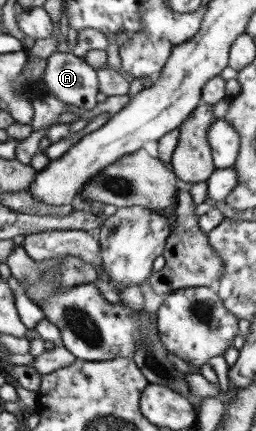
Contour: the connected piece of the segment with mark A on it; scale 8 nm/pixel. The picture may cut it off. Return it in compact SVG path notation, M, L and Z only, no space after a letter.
M55 52L46 63L43 82L47 95L88 111L96 105L98 83L96 69L89 67L90 63L71 52Z

